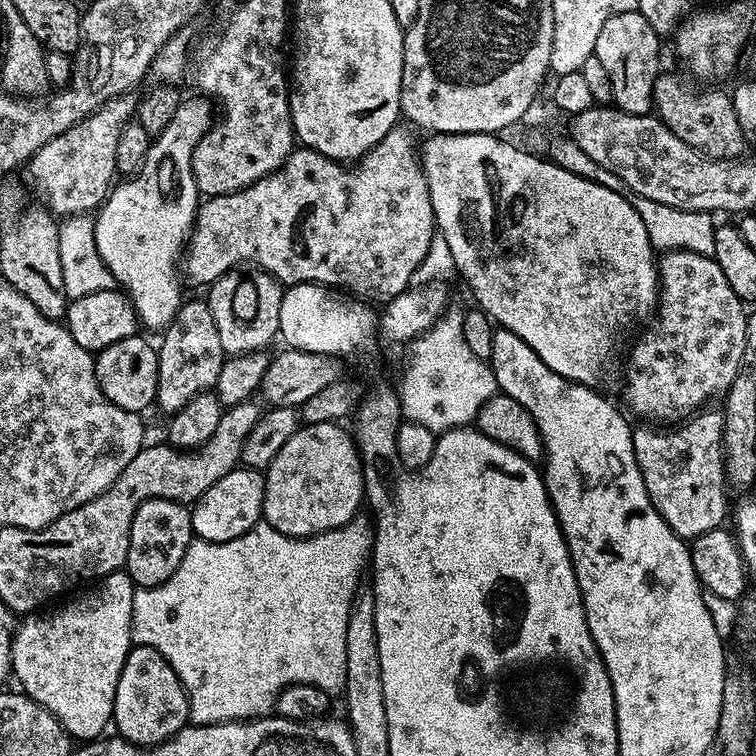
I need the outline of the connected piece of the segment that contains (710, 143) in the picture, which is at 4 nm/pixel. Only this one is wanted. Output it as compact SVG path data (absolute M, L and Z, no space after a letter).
M665 71L657 76L654 82L652 103L655 115L669 128L686 146L696 152L709 156L711 160L727 160L741 155L746 148L742 129L738 126L738 118L734 115L731 95L725 92L711 92L711 87L704 86L701 92L691 92L684 80L679 80L674 73Z

